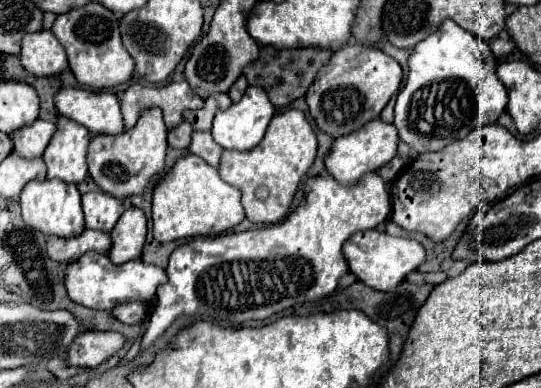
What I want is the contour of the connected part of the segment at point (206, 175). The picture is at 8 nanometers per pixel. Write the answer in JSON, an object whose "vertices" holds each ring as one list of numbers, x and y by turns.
{"vertices":[[192,153,176,159,172,169,156,183,152,193,152,233,160,243,200,235,220,235,236,227,244,217,240,191,224,183,218,175,218,169,210,167]]}

